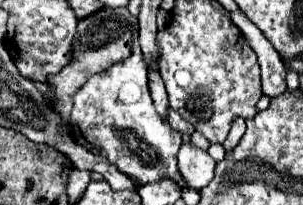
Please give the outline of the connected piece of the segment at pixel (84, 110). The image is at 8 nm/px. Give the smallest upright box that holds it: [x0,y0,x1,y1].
[69,33,187,189]

